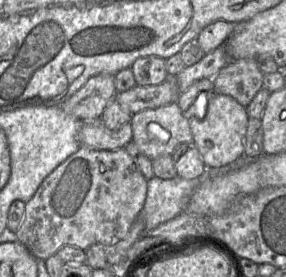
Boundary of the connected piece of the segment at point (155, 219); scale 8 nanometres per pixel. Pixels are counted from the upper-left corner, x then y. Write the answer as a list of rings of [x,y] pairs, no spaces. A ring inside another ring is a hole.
[[[243,155],[234,162],[222,167],[207,168],[201,176],[194,179],[161,179],[154,176],[148,180],[147,196],[140,218],[144,221],[146,231],[158,227],[186,211],[191,196],[198,186],[210,178],[223,176],[252,163],[258,157]]]

